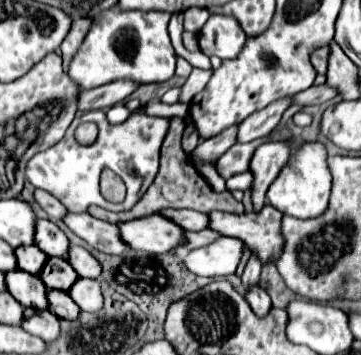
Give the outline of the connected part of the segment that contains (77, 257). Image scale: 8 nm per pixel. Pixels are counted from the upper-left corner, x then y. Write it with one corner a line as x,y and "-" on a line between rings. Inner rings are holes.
69,246
67,250
67,262
73,266
73,270
79,276
85,278
99,278
101,270
99,270
99,262
91,256
89,250
85,250
83,246

